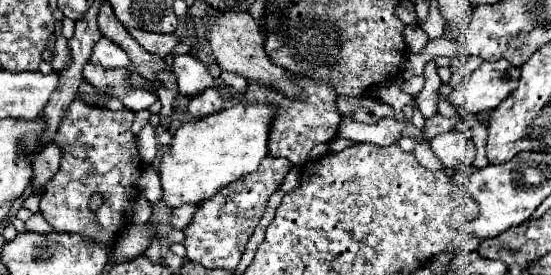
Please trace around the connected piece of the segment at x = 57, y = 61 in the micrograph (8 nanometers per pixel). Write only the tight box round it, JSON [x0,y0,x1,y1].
[52,20,72,70]

